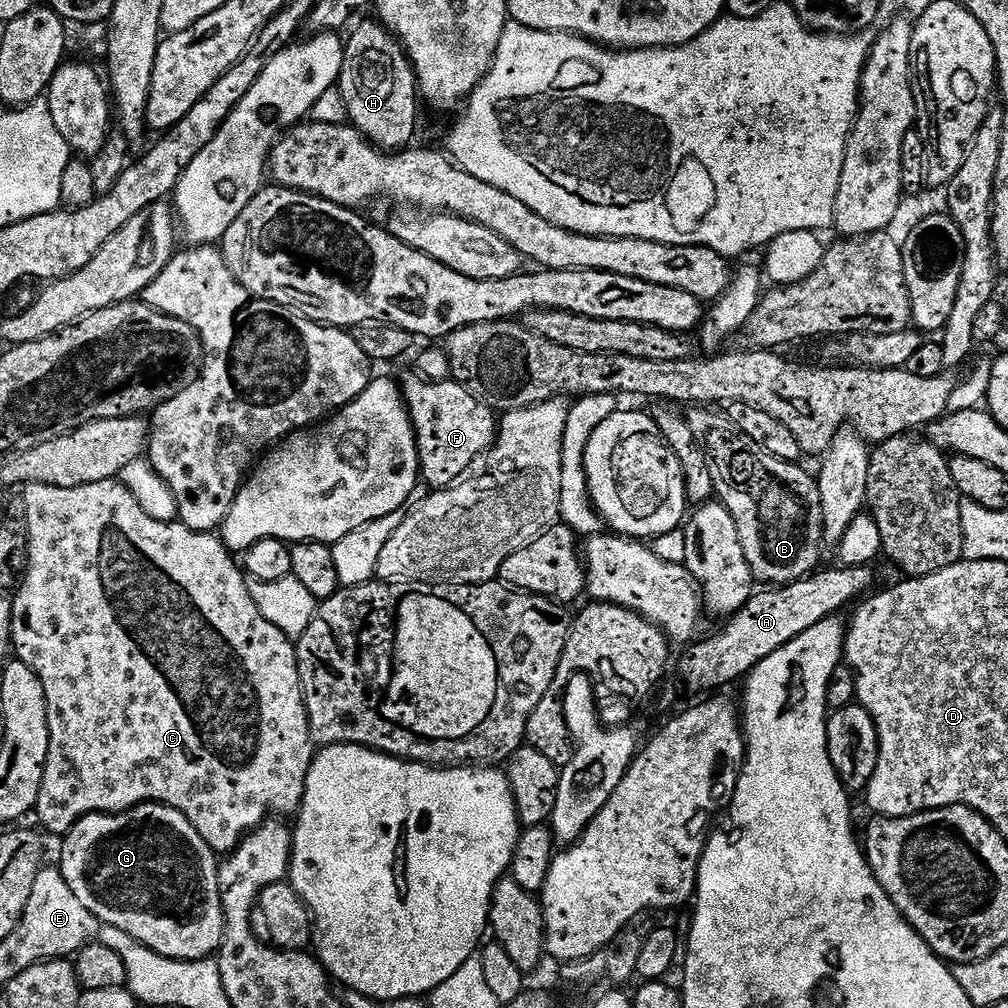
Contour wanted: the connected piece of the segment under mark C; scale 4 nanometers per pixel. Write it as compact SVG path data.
M107 480L97 484L83 484L77 488L30 484L23 489L23 492L22 499L26 506L28 525L30 526L30 558L28 559L28 572L23 576L20 587L15 589L12 596L12 651L15 659L26 662L26 666L30 666L30 670L34 670L34 674L38 674L38 678L42 682L42 690L46 690L50 746L42 774L42 786L38 790L38 802L34 809L34 816L40 819L41 826L39 825L39 827L45 833L53 832L56 838L62 838L83 816L89 816L95 812L111 814L137 808L140 804L165 804L181 812L190 822L190 826L194 826L194 830L198 830L202 839L212 847L213 852L230 854L249 832L256 831L269 817L288 818L288 815L291 817L293 814L299 813L300 803L304 801L306 778L312 765L314 741L308 722L307 706L304 705L303 687L300 685L299 662L296 660L297 645L289 636L282 634L282 630L278 630L278 626L274 626L274 622L266 622L266 618L262 618L258 606L254 606L254 598L248 589L245 573L237 561L236 564L232 561L234 559L233 553L225 546L223 539L211 532L195 532L179 522L167 524L166 522L158 522L158 518L150 518L150 514L146 514L146 510L142 510L138 498L134 498L134 494L130 494L126 485L116 480Z

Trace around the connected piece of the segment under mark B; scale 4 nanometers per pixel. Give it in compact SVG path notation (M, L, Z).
M691 407L686 413L688 425L694 438L702 446L707 455L711 478L715 484L717 499L730 510L735 525L738 526L742 548L752 567L753 577L757 581L765 580L765 585L779 586L792 584L812 575L821 567L820 559L824 556L826 541L824 538L824 519L822 518L822 494L820 481L799 463L782 458L774 458L774 454L766 454L754 438L749 438L734 426L731 417L720 415L716 410L704 407Z

